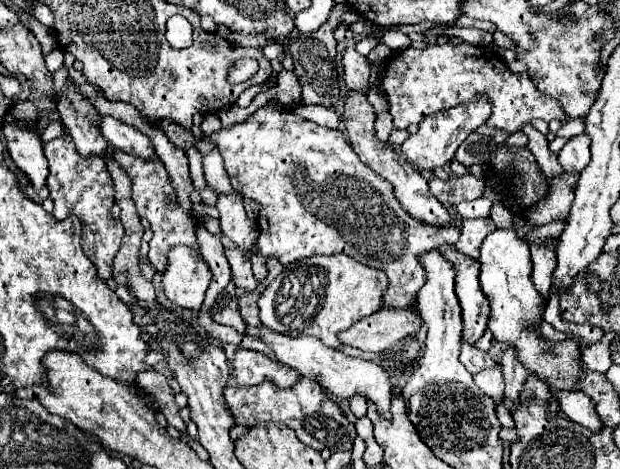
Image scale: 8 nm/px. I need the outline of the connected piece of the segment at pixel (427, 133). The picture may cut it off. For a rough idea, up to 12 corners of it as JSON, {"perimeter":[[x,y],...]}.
{"perimeter":[[486,98],[430,114],[400,148],[414,168],[450,164],[490,116]]}

